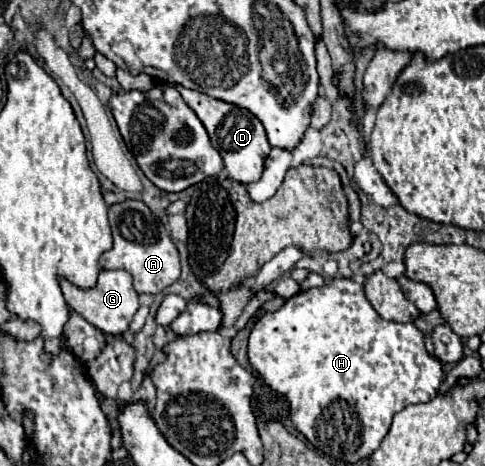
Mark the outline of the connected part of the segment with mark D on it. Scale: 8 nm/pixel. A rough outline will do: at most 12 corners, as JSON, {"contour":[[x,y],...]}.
{"contour":[[173,87],[205,125],[229,177],[259,181],[271,151],[243,107]]}

